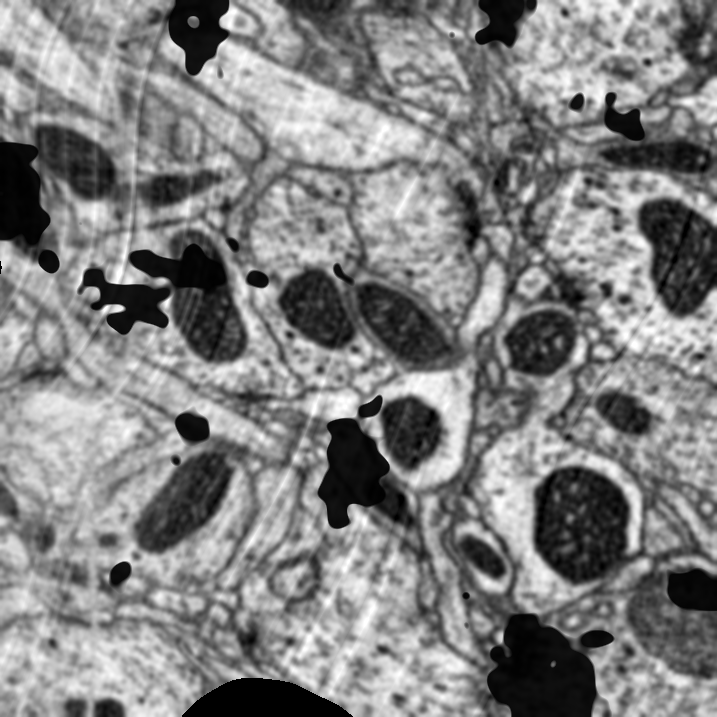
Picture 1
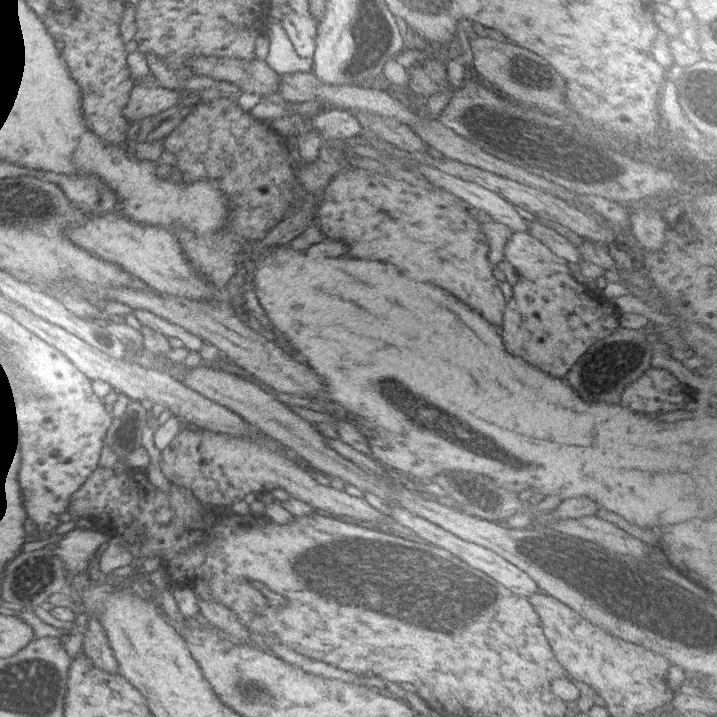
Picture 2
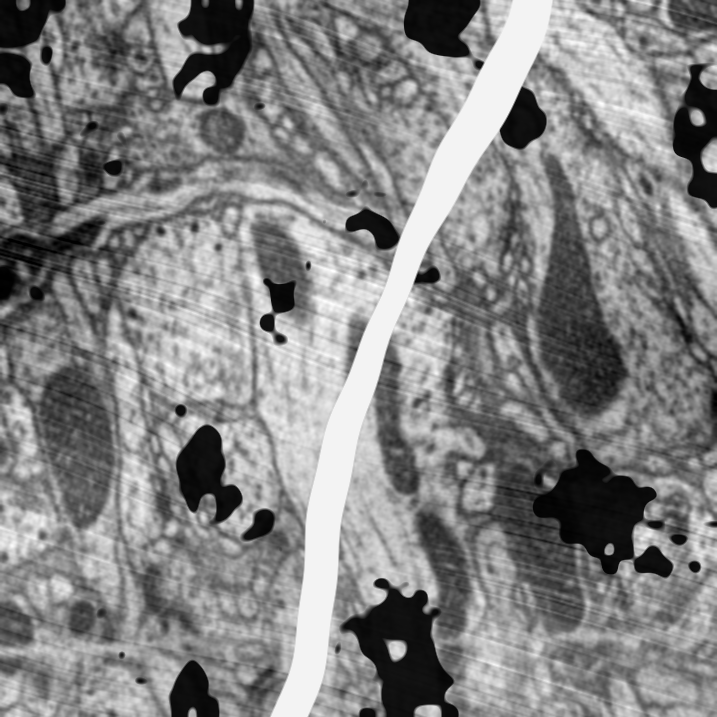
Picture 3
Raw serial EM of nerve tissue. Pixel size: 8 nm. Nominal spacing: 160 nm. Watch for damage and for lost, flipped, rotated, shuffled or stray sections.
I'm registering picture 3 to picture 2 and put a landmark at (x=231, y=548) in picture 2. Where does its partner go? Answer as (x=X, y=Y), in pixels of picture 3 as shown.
(x=550, y=200)

